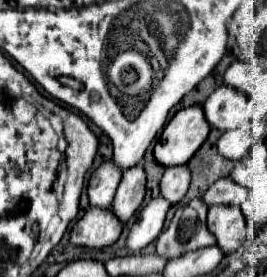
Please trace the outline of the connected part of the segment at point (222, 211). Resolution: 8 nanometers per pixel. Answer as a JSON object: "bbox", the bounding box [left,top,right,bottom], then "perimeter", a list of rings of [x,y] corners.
{"bbox":[207,206,249,254],"perimeter":[[[211,206],[207,224],[225,254],[235,252],[249,234],[245,216],[239,206]]]}

